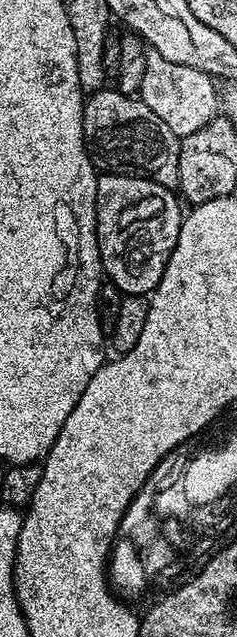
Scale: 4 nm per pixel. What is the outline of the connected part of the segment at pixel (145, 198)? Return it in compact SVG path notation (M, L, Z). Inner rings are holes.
M101 173L96 179L96 239L100 245L100 265L103 273L106 275L107 281L113 286L117 286L121 295L124 296L148 296L155 291L156 285L162 280L162 276L166 272L166 264L170 260L170 256L174 252L174 248L178 244L178 232L182 221L181 203L176 203L177 195L171 189L157 182L151 182L148 178L131 178L125 174L106 174Z

